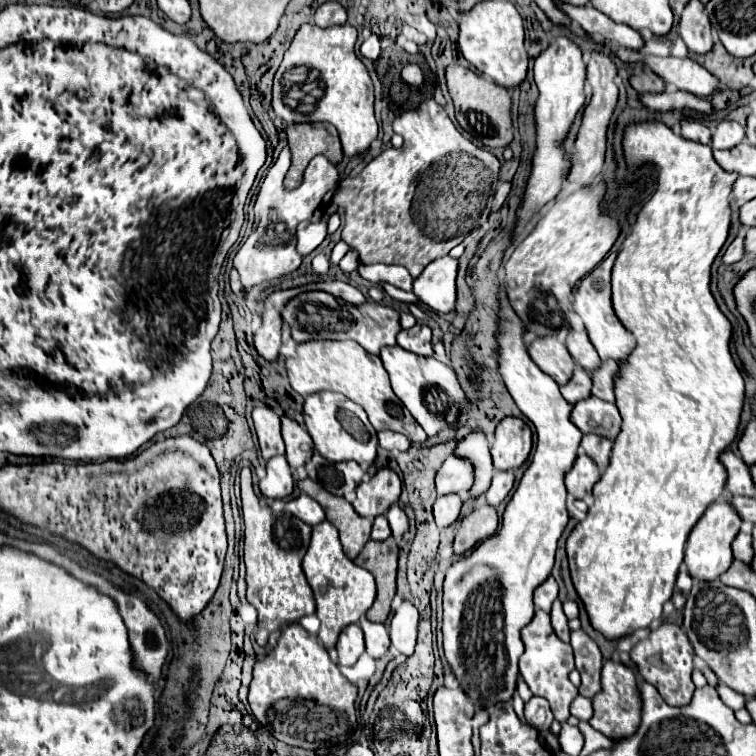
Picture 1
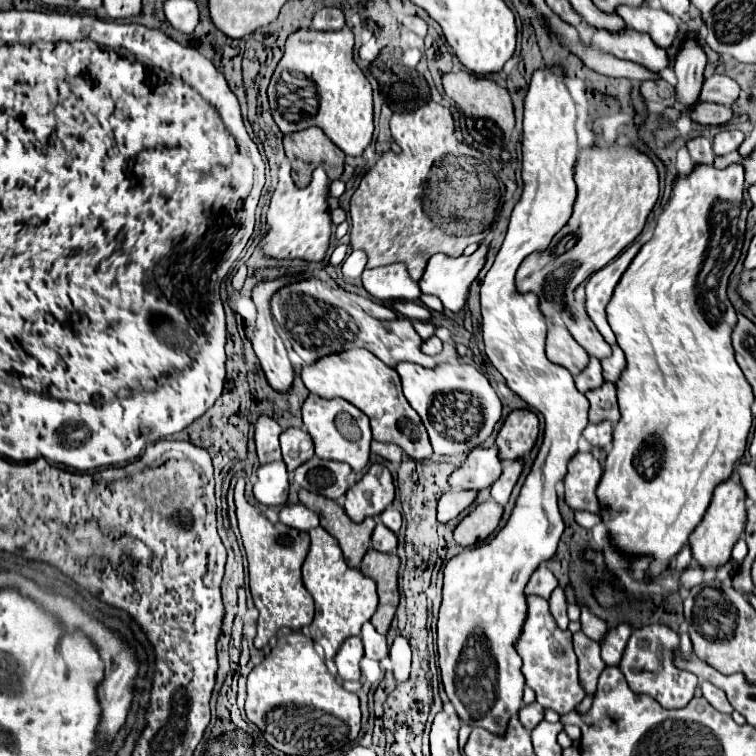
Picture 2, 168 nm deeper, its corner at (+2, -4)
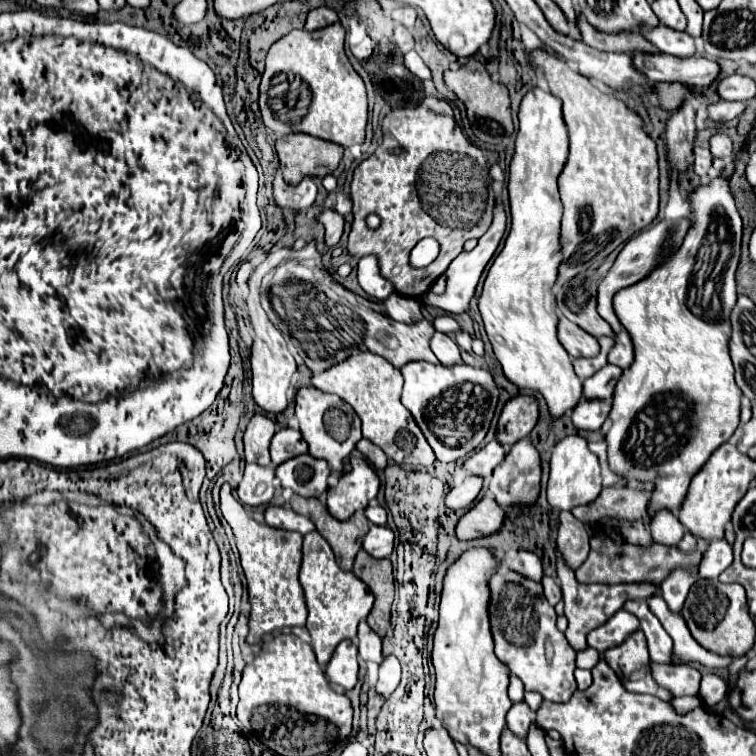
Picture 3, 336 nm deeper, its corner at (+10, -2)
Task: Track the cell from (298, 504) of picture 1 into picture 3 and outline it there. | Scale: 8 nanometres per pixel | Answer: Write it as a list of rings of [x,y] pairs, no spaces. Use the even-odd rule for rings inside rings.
[[[269,506],[265,510],[265,522],[269,526],[277,526],[277,528],[283,528],[283,530],[295,530],[295,532],[301,532],[301,534],[315,530],[311,520],[293,512],[287,506]]]

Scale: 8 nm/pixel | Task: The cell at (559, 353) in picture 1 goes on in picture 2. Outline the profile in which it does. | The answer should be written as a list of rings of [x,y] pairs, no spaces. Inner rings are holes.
[[[555,322],[549,326],[547,358],[551,362],[561,364],[567,370],[571,370],[573,376],[577,376],[589,364],[589,354],[585,354],[585,350],[581,350],[577,340],[569,334],[565,324],[561,324],[561,322]]]

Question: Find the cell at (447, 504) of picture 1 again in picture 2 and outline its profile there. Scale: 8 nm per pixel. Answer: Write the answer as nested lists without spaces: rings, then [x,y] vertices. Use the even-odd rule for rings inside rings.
[[[451,490],[441,496],[439,506],[437,506],[437,520],[439,522],[449,522],[457,518],[465,508],[473,504],[477,498],[475,490]]]

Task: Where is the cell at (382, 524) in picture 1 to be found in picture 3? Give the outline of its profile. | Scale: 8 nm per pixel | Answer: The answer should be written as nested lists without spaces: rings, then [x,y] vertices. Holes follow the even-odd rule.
[[[371,526],[365,540],[363,550],[375,558],[387,558],[393,552],[393,532],[387,526]]]

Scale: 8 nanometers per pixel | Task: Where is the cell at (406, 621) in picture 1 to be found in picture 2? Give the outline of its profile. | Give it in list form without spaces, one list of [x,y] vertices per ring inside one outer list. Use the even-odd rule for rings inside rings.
[[[397,636],[391,646],[391,662],[393,662],[393,676],[395,682],[405,682],[411,672],[411,648],[403,636]]]

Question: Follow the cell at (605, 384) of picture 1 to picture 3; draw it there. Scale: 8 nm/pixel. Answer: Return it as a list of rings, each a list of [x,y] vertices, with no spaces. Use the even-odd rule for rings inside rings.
[[[625,330],[613,334],[615,334],[615,344],[607,356],[607,362],[619,368],[629,368],[629,364],[633,362],[633,346],[629,344],[629,336],[625,336]]]

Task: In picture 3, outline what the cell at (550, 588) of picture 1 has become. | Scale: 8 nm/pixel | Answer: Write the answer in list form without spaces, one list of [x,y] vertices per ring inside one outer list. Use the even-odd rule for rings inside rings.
[[[517,552],[517,554],[509,556],[509,558],[507,558],[507,566],[509,566],[513,572],[517,572],[517,574],[529,578],[529,580],[539,582],[539,580],[543,578],[541,560],[539,560],[533,552]]]

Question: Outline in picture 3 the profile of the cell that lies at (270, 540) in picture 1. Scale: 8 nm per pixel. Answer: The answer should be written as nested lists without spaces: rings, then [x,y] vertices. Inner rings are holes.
[[[229,484],[221,486],[221,512],[229,522],[229,526],[233,528],[241,566],[247,578],[247,590],[249,590],[249,602],[251,602],[247,644],[261,642],[263,634],[275,628],[305,626],[307,606],[305,606],[303,588],[299,584],[303,536],[297,532],[279,530],[279,528],[255,522],[243,508],[243,504],[233,498]]]

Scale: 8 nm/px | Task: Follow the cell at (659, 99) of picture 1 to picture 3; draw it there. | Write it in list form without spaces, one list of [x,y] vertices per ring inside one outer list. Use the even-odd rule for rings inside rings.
[[[719,100],[717,104],[711,104],[707,108],[707,114],[709,114],[709,118],[713,122],[727,122],[727,120],[737,118],[743,110],[745,110],[745,102],[725,102],[725,100]]]

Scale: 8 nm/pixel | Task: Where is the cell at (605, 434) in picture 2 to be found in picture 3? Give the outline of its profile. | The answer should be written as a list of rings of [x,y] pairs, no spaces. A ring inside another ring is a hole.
[[[583,400],[577,404],[577,408],[571,412],[573,424],[579,430],[601,430],[605,418],[609,414],[609,402],[597,402],[597,400]]]

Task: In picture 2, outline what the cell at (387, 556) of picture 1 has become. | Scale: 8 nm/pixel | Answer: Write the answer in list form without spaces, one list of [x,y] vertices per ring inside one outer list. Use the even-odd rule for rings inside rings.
[[[371,548],[359,566],[359,570],[365,576],[373,578],[377,584],[379,606],[371,618],[371,624],[375,626],[375,630],[379,630],[379,634],[387,634],[399,604],[399,588],[397,588],[399,564],[401,560],[397,554],[383,554]]]

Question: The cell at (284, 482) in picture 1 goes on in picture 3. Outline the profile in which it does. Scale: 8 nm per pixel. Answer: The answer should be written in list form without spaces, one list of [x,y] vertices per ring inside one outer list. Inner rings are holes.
[[[247,464],[243,480],[237,488],[239,500],[247,506],[269,504],[273,498],[273,492],[275,492],[273,480],[275,480],[275,468],[273,466]]]

